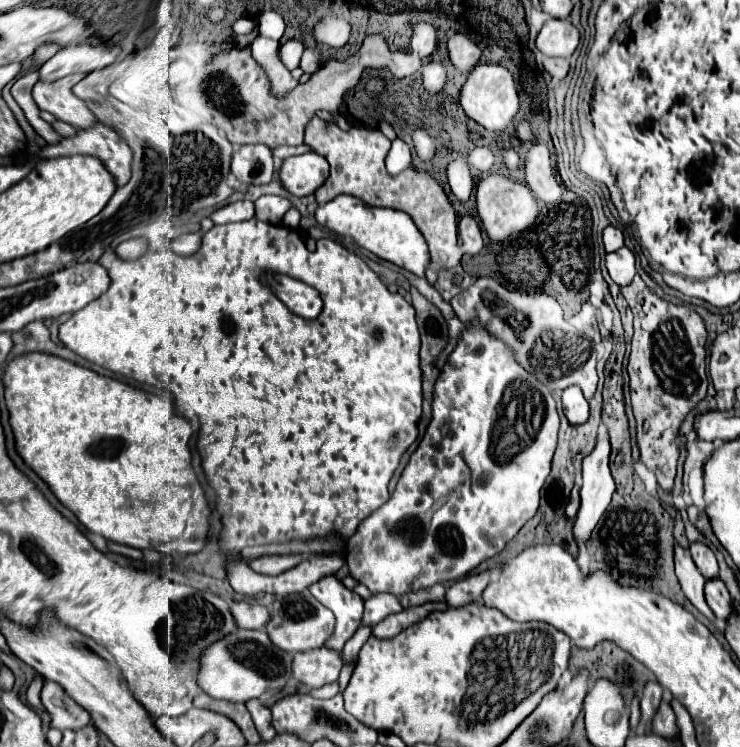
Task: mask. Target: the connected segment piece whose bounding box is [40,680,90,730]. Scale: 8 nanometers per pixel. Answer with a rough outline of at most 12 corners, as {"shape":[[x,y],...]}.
{"shape":[[44,680],[40,700],[58,730],[84,728],[88,712]]}

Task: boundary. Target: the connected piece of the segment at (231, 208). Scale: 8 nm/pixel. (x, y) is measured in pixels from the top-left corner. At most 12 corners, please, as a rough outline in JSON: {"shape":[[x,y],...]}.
{"shape":[[250,200],[226,204],[210,214],[214,224],[244,222],[254,216]]}

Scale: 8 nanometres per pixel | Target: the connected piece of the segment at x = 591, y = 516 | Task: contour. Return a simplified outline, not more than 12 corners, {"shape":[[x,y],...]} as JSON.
{"shape":[[610,444],[584,458],[574,540],[586,546],[614,494]]}

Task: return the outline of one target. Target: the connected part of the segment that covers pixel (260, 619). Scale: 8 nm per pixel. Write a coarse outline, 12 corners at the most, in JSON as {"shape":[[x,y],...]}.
{"shape":[[232,602],[238,628],[262,630],[270,620],[266,606]]}

